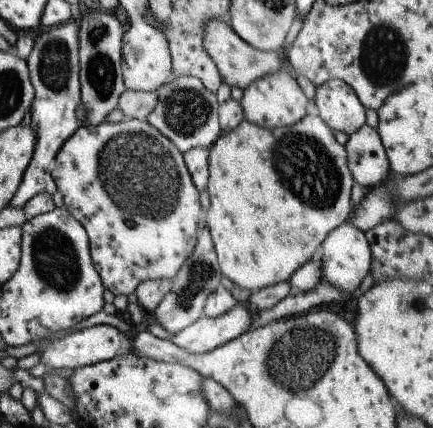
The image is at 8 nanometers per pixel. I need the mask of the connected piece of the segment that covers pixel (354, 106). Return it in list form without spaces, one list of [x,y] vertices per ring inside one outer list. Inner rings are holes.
[[[331,78],[315,87],[311,105],[332,130],[349,135],[364,124],[364,107],[342,80]]]

